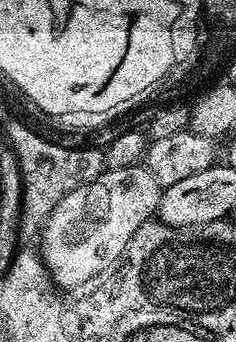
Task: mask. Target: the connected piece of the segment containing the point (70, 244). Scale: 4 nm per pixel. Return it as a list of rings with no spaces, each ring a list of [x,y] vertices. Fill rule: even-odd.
[[[143,162],[107,168],[93,182],[65,194],[49,214],[37,241],[37,251],[52,281],[60,289],[79,288],[115,259],[116,263],[126,253],[133,234],[158,213],[160,195],[157,178]]]

